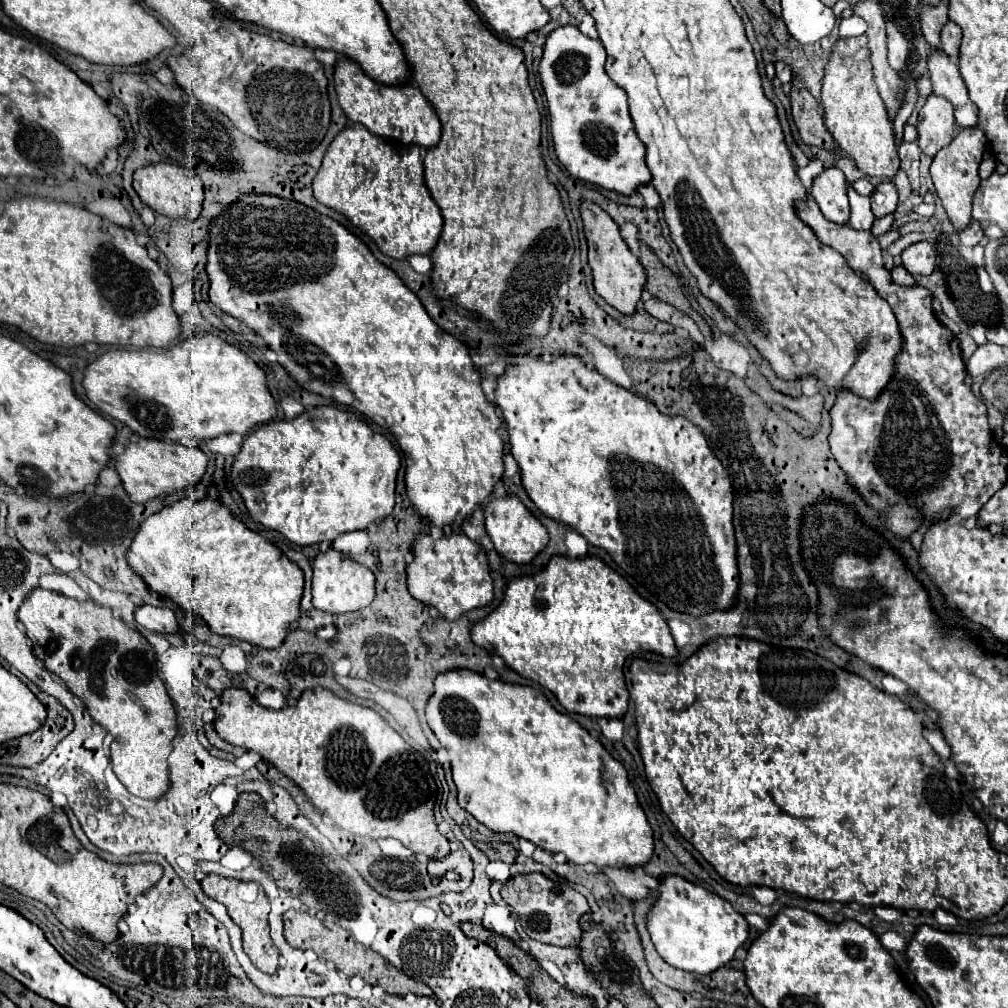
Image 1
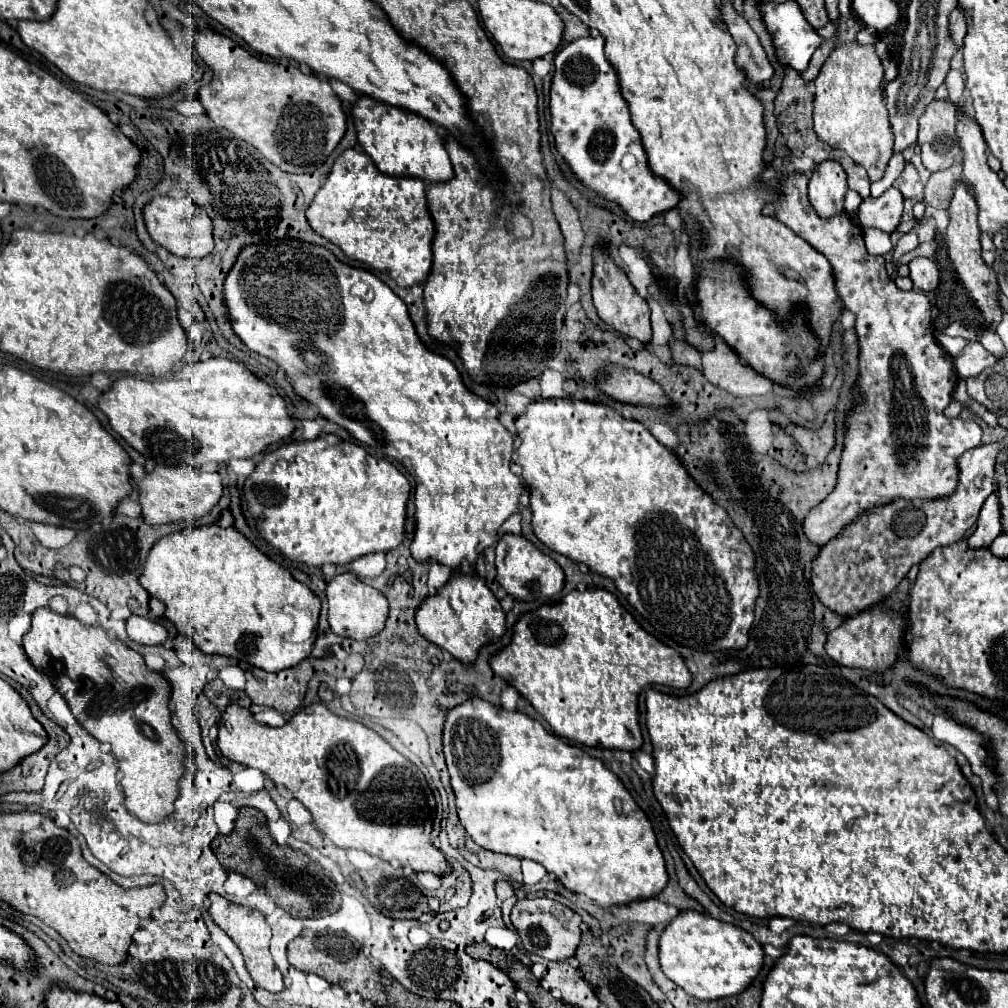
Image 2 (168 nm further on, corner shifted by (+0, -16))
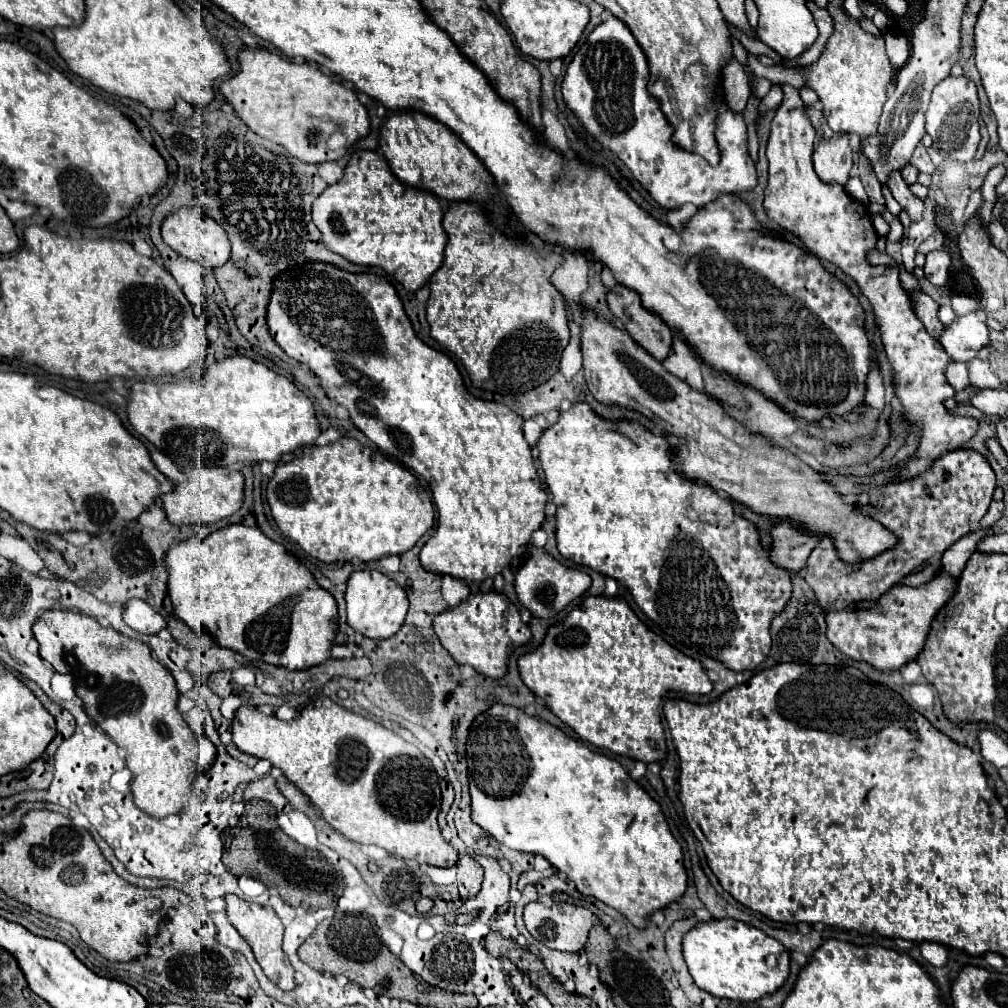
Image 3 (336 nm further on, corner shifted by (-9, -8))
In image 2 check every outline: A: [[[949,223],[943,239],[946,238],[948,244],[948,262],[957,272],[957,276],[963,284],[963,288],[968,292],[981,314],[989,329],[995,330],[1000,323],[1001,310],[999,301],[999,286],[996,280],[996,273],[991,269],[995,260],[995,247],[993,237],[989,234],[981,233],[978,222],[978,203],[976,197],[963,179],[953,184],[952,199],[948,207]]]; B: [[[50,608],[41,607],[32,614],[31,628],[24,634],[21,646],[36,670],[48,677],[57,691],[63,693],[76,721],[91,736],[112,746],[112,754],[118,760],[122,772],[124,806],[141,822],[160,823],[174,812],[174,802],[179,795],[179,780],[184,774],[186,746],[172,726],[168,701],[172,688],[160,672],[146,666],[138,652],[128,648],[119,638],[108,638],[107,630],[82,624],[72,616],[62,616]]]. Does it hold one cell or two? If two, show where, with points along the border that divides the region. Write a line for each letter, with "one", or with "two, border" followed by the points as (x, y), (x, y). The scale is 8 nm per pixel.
A: two, border (981, 233), (979, 239), (980, 257), (990, 267)
B: one

